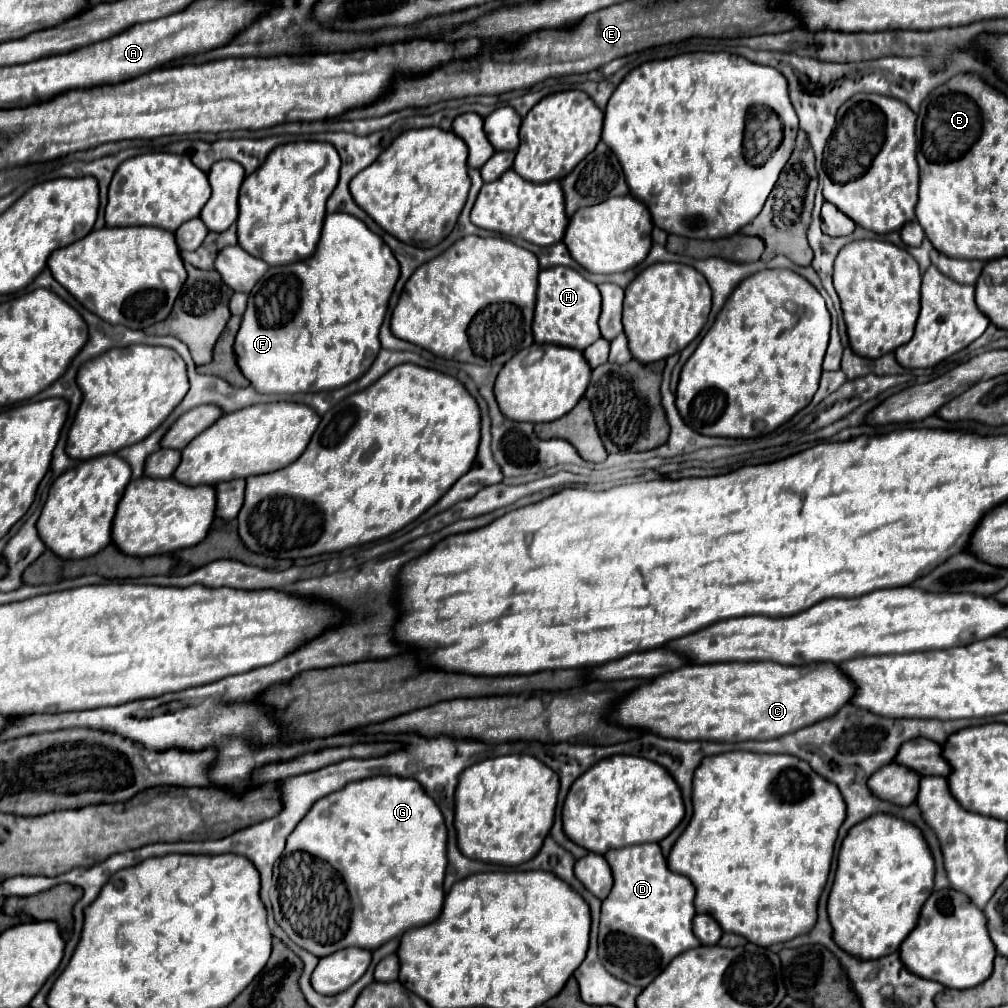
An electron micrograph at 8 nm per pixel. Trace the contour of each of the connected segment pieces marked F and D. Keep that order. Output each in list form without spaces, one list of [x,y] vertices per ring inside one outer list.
[[[335,212],[335,214],[327,214],[325,216],[325,224],[323,224],[323,232],[321,232],[321,240],[317,244],[317,250],[313,256],[295,262],[295,264],[287,264],[287,266],[271,266],[265,276],[255,284],[255,288],[249,292],[249,302],[247,302],[247,310],[243,314],[243,322],[241,328],[237,332],[235,338],[235,356],[237,356],[237,364],[239,370],[243,372],[243,376],[251,382],[251,386],[261,392],[261,394],[297,394],[297,392],[323,392],[323,390],[335,390],[339,386],[347,386],[349,382],[357,380],[359,376],[363,376],[363,372],[367,372],[367,368],[373,364],[375,356],[381,350],[379,344],[379,328],[381,322],[385,318],[387,312],[387,304],[393,292],[393,286],[399,278],[399,262],[395,260],[393,252],[387,248],[387,244],[383,244],[383,240],[371,232],[359,218],[345,214],[345,212]]]
[[[659,844],[611,850],[605,860],[613,872],[613,888],[601,906],[597,952],[609,974],[645,988],[677,954],[699,946],[691,932],[695,888],[685,876],[669,872]]]

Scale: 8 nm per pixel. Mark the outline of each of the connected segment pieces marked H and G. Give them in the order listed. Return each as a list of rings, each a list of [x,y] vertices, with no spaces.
[[[553,266],[541,270],[535,318],[533,318],[535,344],[557,344],[557,346],[585,350],[589,344],[601,338],[597,324],[599,314],[601,314],[599,288],[589,280],[585,280],[577,270],[567,266]]]
[[[373,776],[367,780],[357,780],[337,792],[327,794],[323,800],[317,800],[311,806],[311,810],[305,814],[305,818],[297,824],[297,828],[291,832],[283,854],[273,864],[273,886],[269,892],[269,898],[273,904],[273,916],[275,916],[275,922],[285,930],[285,934],[297,946],[315,954],[317,958],[329,956],[349,946],[377,950],[391,938],[399,938],[403,932],[417,928],[421,924],[429,924],[431,920],[439,916],[443,908],[443,900],[445,900],[445,892],[443,892],[445,868],[447,868],[447,828],[443,822],[443,814],[439,812],[439,806],[427,794],[423,794],[423,788],[419,788],[415,780],[403,780],[397,776]]]

